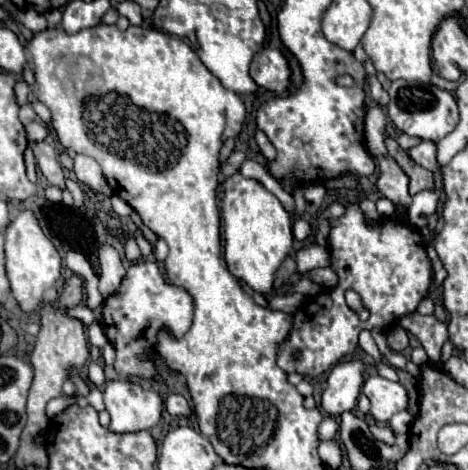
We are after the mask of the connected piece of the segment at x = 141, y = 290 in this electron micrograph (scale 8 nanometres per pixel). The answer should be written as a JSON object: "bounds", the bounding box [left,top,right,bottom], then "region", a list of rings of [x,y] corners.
{"bounds":[104,262,192,380],"region":[[[138,262],[128,268],[120,290],[112,296],[110,308],[106,306],[104,320],[104,326],[108,330],[106,336],[116,348],[114,368],[118,376],[124,380],[150,380],[156,376],[156,368],[150,362],[140,362],[138,352],[154,350],[156,334],[160,328],[168,328],[176,338],[186,334],[192,324],[192,298],[186,290],[168,284],[156,262]]]}

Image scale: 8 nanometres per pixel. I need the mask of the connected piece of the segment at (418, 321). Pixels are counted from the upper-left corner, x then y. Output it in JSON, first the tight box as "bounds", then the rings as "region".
{"bounds":[400,312,448,364],"region":[[[415,312],[400,318],[400,326],[408,332],[412,332],[420,344],[424,346],[428,358],[436,364],[442,362],[442,346],[448,338],[446,323],[441,323],[434,315],[423,316]]]}

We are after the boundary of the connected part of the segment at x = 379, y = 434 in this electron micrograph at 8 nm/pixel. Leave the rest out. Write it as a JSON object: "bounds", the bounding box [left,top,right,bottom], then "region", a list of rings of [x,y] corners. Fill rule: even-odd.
{"bounds":[372,426,396,444],"region":[[[374,426],[374,428],[372,428],[372,434],[374,434],[378,440],[386,442],[386,444],[394,444],[394,442],[396,442],[396,434],[394,434],[394,430],[388,428],[388,426]]]}

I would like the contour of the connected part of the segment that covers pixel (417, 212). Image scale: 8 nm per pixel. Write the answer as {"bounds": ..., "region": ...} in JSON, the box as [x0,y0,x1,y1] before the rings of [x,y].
{"bounds":[408,174,442,228],"region":[[[436,174],[434,182],[436,182],[436,190],[434,192],[426,190],[422,194],[416,194],[408,208],[408,218],[416,228],[424,228],[428,216],[434,214],[438,208],[438,200],[440,200],[440,192],[442,192],[442,176]]]}

